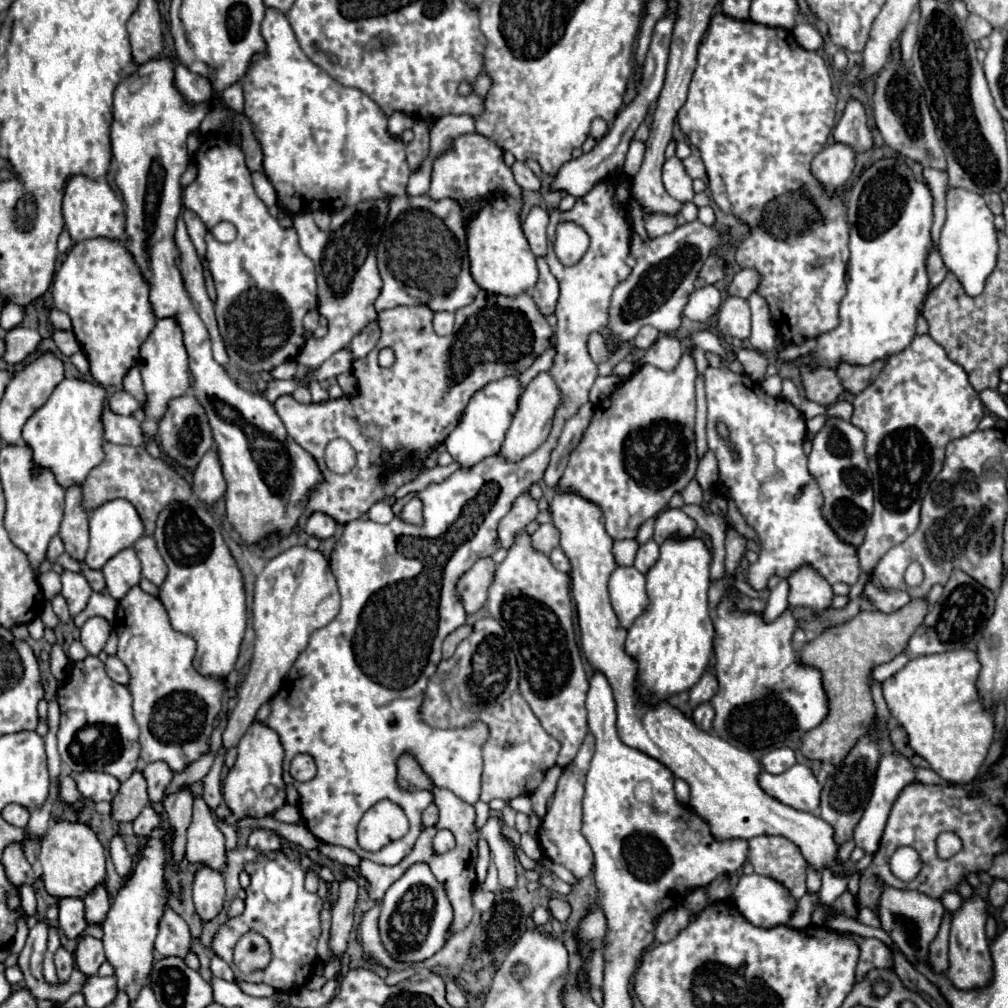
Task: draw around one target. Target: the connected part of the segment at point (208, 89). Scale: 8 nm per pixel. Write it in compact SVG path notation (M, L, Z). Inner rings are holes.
M182 64L176 66L174 86L186 98L188 104L200 104L200 102L212 100L212 86L210 86L210 82L206 78L198 76L198 74L192 74Z

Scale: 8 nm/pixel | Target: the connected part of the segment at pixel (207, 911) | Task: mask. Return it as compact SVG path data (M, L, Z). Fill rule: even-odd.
M200 868L194 878L194 908L200 920L210 922L214 920L224 904L224 878L210 868Z

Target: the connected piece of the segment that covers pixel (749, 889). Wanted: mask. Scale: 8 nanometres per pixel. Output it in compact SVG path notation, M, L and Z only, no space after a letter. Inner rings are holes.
M760 874L742 876L732 898L742 916L760 928L786 926L798 904L780 882Z

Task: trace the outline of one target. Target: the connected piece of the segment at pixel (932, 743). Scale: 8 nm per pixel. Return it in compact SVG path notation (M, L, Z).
M960 648L956 652L918 656L882 684L884 700L896 724L904 728L908 736L908 746L918 756L922 756L942 780L952 784L968 784L974 780L990 750L994 736L994 716L988 716L988 712L980 712L980 696L976 696L978 672L980 664L976 664L976 652Z

